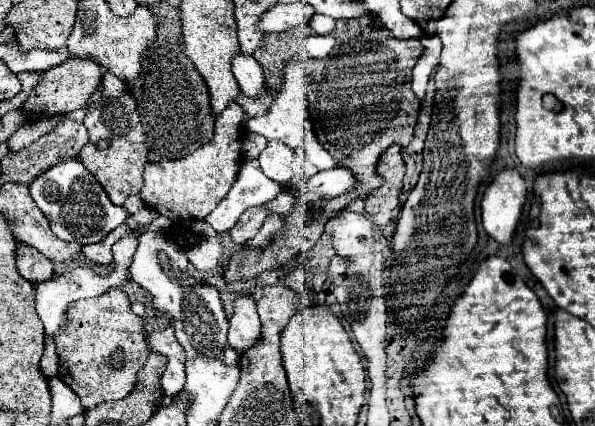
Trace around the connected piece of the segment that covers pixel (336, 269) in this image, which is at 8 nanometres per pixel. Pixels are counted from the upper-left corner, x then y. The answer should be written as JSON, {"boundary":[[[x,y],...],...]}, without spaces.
{"boundary":[[[334,255],[332,261],[330,261],[330,269],[328,269],[328,275],[344,275],[346,273],[346,265],[348,261],[340,255]]]}

